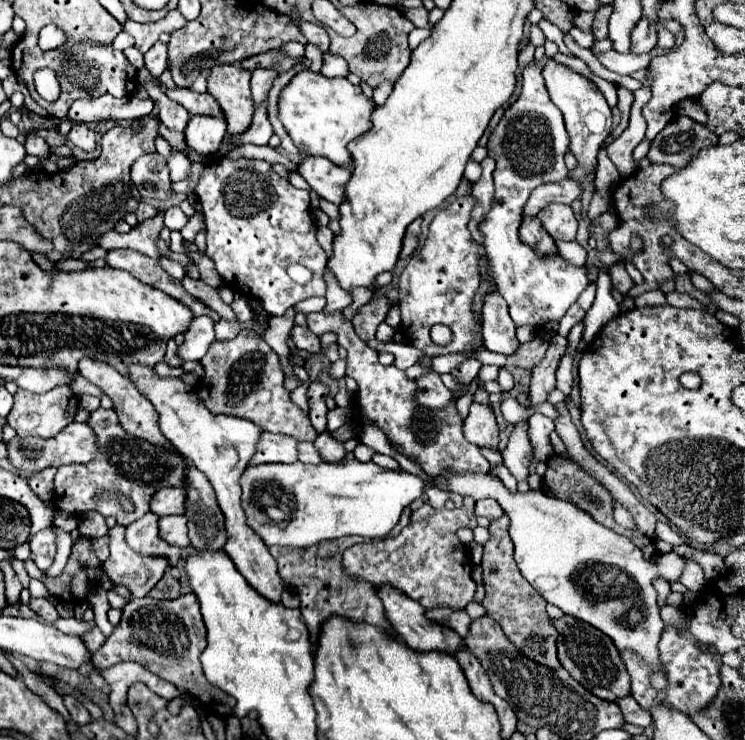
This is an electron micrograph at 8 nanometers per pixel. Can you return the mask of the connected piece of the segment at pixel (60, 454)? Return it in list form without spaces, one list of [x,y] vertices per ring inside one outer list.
[[[71,423],[67,425],[61,433],[57,433],[55,437],[43,439],[43,437],[13,437],[7,443],[7,459],[9,463],[19,469],[25,471],[27,475],[43,471],[47,467],[61,467],[61,465],[69,465],[69,463],[87,463],[89,459],[93,459],[97,453],[97,443],[95,443],[95,433],[89,429],[87,423]]]

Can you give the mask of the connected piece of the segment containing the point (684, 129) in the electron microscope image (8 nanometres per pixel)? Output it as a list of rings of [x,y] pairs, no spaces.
[[[677,117],[653,139],[647,157],[651,163],[685,167],[703,145],[705,149],[717,145],[717,135],[689,117]]]

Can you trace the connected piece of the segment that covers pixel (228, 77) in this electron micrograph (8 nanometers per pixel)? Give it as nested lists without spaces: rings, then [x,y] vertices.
[[[215,65],[209,75],[207,91],[219,101],[223,115],[227,119],[227,133],[245,133],[253,117],[253,97],[251,97],[251,71],[239,65]]]

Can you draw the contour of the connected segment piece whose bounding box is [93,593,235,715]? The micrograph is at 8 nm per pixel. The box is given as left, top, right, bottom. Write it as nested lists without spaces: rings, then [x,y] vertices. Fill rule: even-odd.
[[[187,593],[185,597],[179,597],[177,601],[161,601],[161,607],[157,609],[153,607],[151,613],[147,611],[145,601],[147,601],[145,597],[133,599],[125,607],[121,623],[115,627],[111,637],[107,637],[107,641],[93,655],[95,669],[101,671],[121,661],[135,661],[143,665],[145,669],[149,669],[151,673],[159,675],[161,679],[177,685],[181,691],[189,693],[197,701],[203,699],[203,707],[215,711],[217,715],[229,715],[235,705],[233,697],[209,685],[209,681],[203,675],[201,661],[199,661],[207,645],[207,629],[203,623],[203,615],[201,615],[197,597],[193,593]]]

